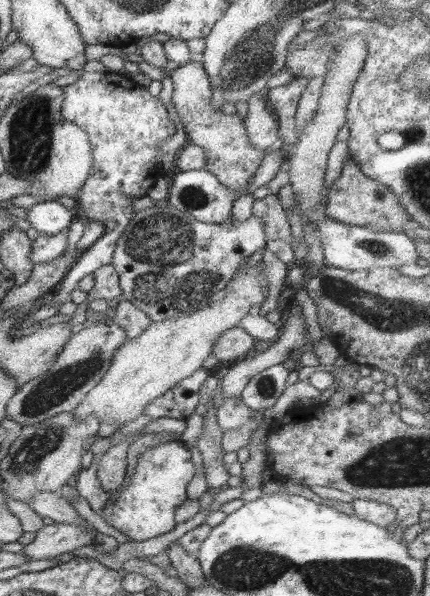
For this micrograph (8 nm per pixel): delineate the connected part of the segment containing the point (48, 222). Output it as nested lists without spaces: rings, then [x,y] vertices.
[[[51,200],[29,207],[25,219],[40,234],[57,235],[67,230],[77,215],[78,211],[71,212],[57,200]]]

